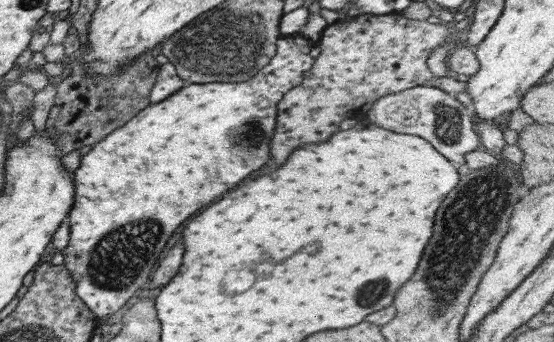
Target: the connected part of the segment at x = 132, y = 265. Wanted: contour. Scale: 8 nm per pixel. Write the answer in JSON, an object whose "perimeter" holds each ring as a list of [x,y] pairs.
{"perimeter":[[[301,34],[282,35],[276,39],[276,48],[273,57],[257,73],[251,76],[247,81],[241,83],[203,83],[203,85],[187,85],[179,91],[173,93],[173,97],[167,97],[155,105],[149,105],[147,109],[141,109],[135,117],[131,117],[125,125],[119,129],[113,129],[103,141],[95,143],[85,155],[81,156],[78,167],[71,173],[72,180],[75,181],[75,201],[67,214],[68,240],[64,250],[61,251],[64,260],[62,264],[66,267],[69,275],[76,283],[75,293],[79,299],[96,315],[97,323],[101,317],[113,315],[117,309],[124,305],[125,301],[149,279],[151,267],[159,259],[165,241],[173,235],[173,231],[187,221],[193,213],[197,213],[203,205],[209,205],[211,199],[223,195],[227,189],[233,189],[241,179],[245,179],[251,171],[257,171],[267,159],[269,159],[269,141],[273,135],[273,125],[276,123],[276,107],[281,96],[289,89],[298,86],[303,79],[303,73],[309,70],[314,59],[309,56],[310,43]]]}

